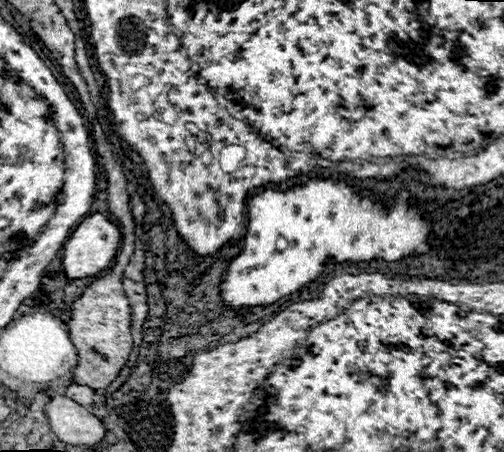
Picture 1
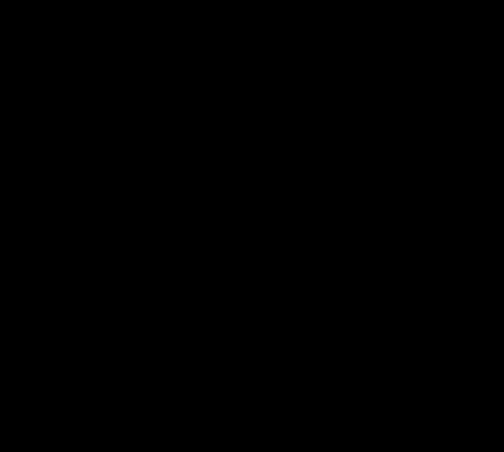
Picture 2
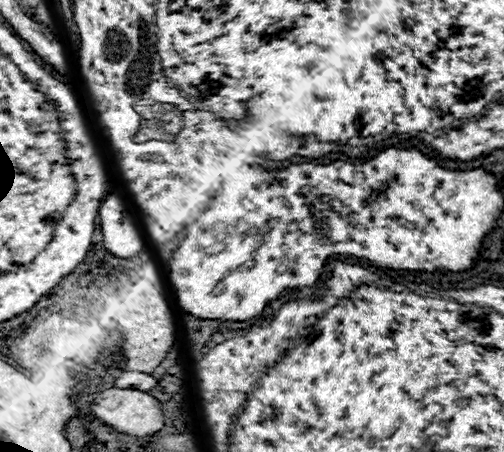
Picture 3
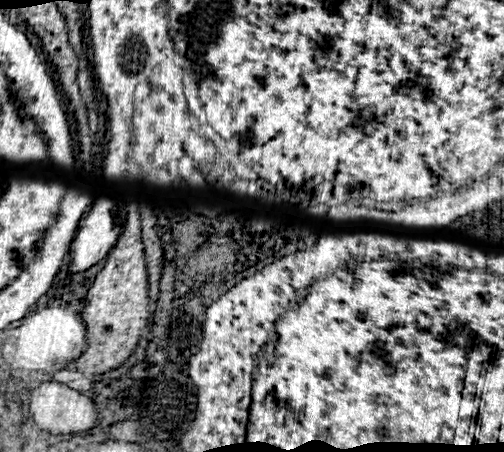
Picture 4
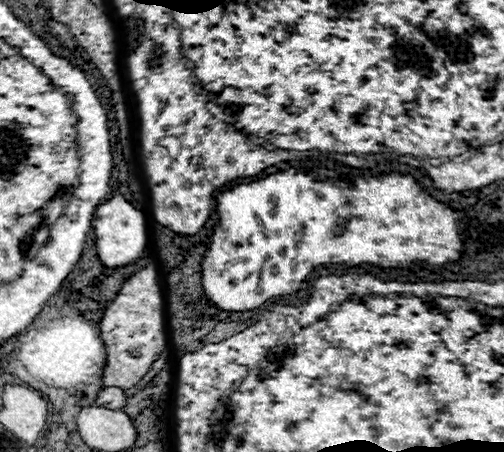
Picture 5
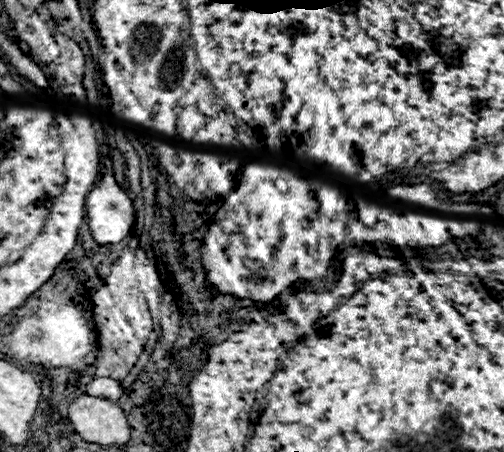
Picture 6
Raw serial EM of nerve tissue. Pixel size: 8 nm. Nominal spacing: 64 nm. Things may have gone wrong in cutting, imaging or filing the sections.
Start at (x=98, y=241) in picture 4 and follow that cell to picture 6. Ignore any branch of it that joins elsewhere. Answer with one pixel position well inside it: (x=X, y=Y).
(x=110, y=212)

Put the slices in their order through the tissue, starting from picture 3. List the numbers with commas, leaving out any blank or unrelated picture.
3, 6, 5, 1, 4

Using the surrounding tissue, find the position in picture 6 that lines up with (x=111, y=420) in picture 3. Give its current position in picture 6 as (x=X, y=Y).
(x=88, y=428)

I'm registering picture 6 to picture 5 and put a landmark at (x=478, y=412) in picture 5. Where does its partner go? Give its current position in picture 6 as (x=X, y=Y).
(x=478, y=385)

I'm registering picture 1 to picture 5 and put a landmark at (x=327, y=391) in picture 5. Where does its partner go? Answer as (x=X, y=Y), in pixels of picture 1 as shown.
(x=353, y=380)

